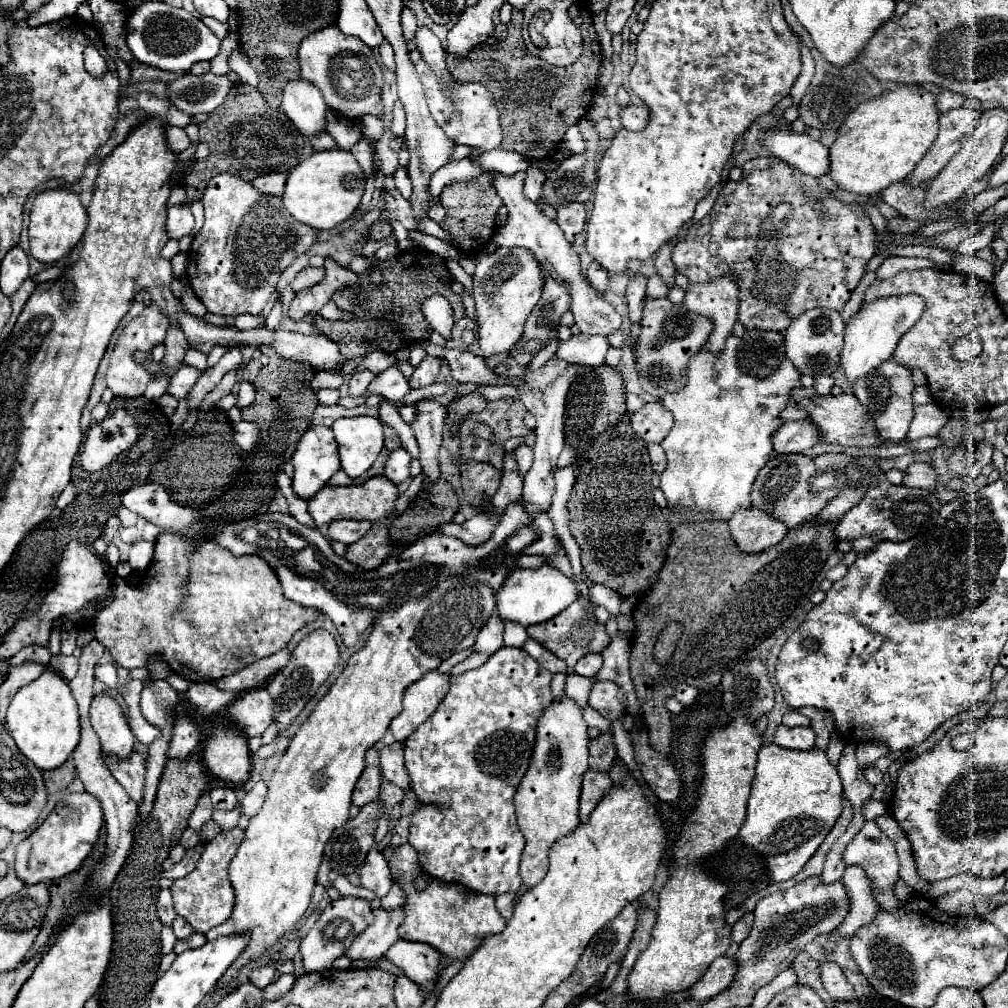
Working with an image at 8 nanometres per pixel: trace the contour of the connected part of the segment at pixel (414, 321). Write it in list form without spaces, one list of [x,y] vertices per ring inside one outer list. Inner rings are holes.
[[[411,247],[409,251],[401,251],[395,259],[391,261],[381,261],[375,265],[383,273],[383,283],[377,289],[369,289],[369,301],[363,303],[361,307],[351,303],[353,289],[343,289],[339,293],[333,293],[333,301],[341,311],[349,311],[355,317],[351,321],[325,321],[321,315],[313,317],[313,325],[319,329],[321,335],[327,335],[331,341],[339,345],[341,351],[341,367],[355,359],[357,355],[367,355],[367,345],[373,341],[375,351],[385,351],[385,353],[395,353],[401,347],[409,347],[413,341],[429,339],[433,327],[421,313],[421,303],[439,293],[449,299],[453,311],[455,311],[455,321],[465,317],[463,309],[463,297],[455,295],[451,285],[453,279],[445,267],[445,259],[425,251],[423,247]],[[341,301],[341,303],[339,303]],[[383,321],[383,325],[381,325]],[[391,323],[391,327],[389,327]]]

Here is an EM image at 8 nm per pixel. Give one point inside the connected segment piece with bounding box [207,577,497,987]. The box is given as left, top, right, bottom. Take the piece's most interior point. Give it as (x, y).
(273, 873)

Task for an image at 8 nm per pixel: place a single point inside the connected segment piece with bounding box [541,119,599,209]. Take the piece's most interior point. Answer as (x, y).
(575, 179)

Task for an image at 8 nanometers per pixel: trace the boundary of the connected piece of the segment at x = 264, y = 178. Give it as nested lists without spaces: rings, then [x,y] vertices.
[[[265,173],[265,175],[259,175],[257,179],[253,179],[253,185],[261,193],[283,195],[283,183],[285,181],[287,181],[287,177],[283,173]]]

